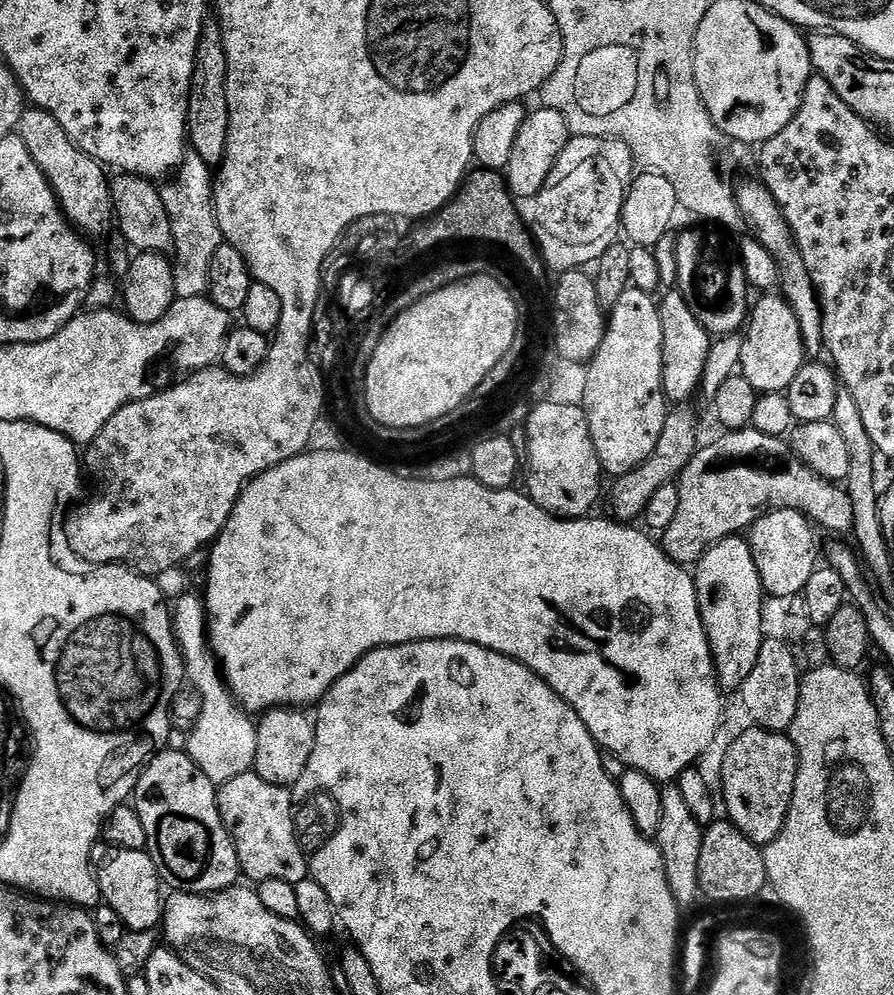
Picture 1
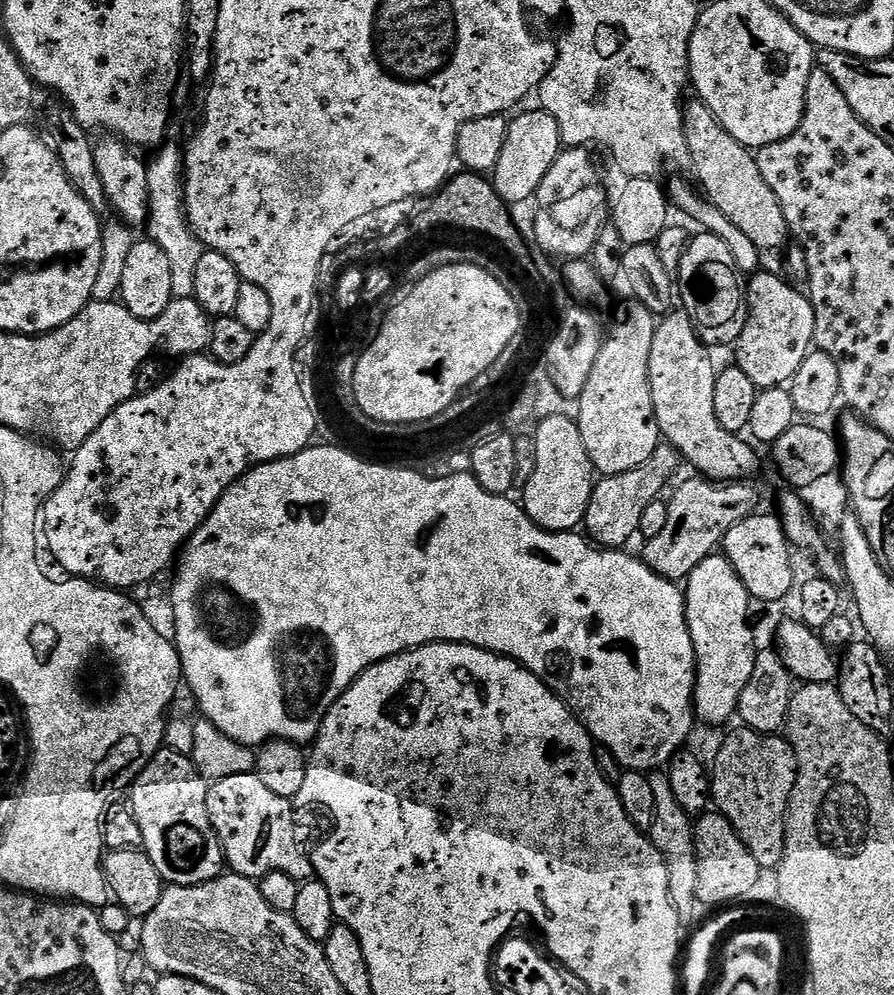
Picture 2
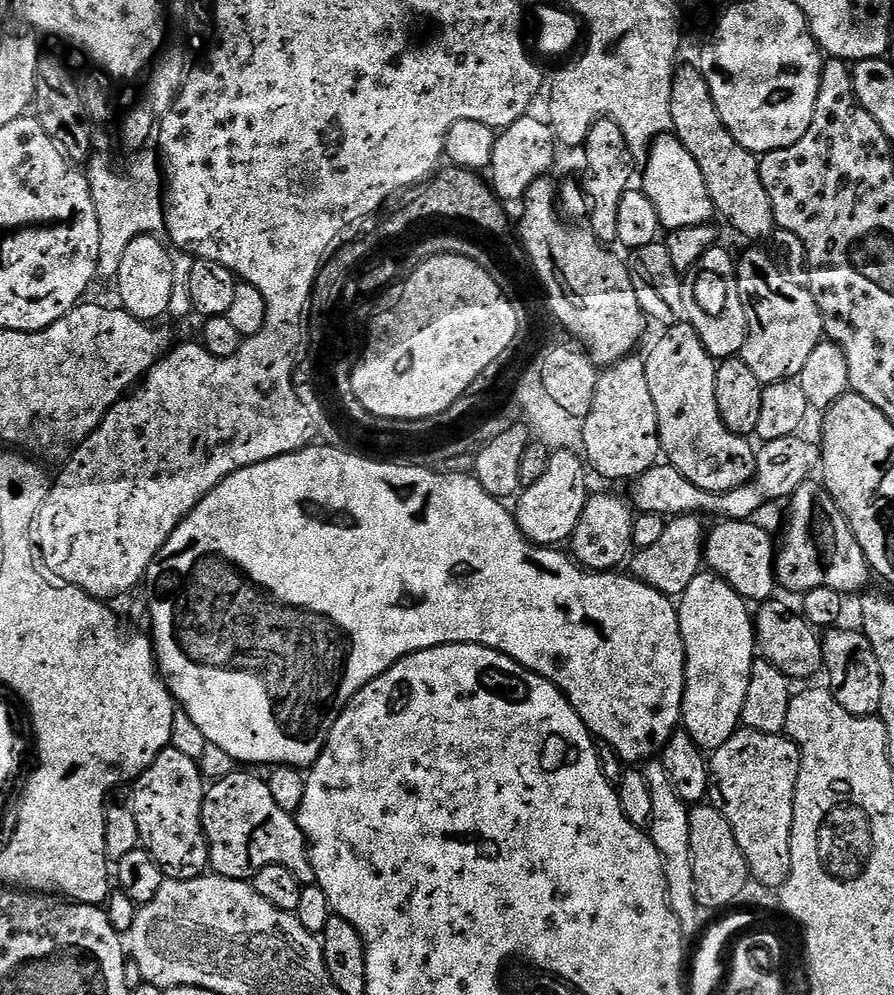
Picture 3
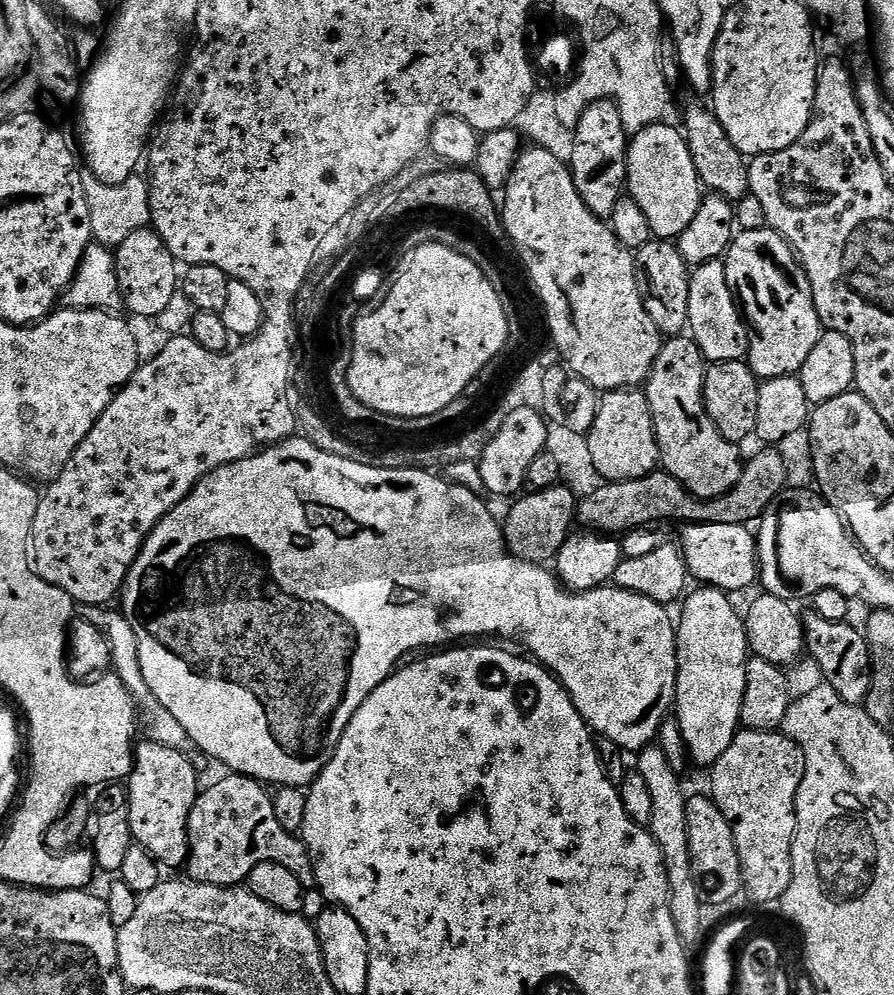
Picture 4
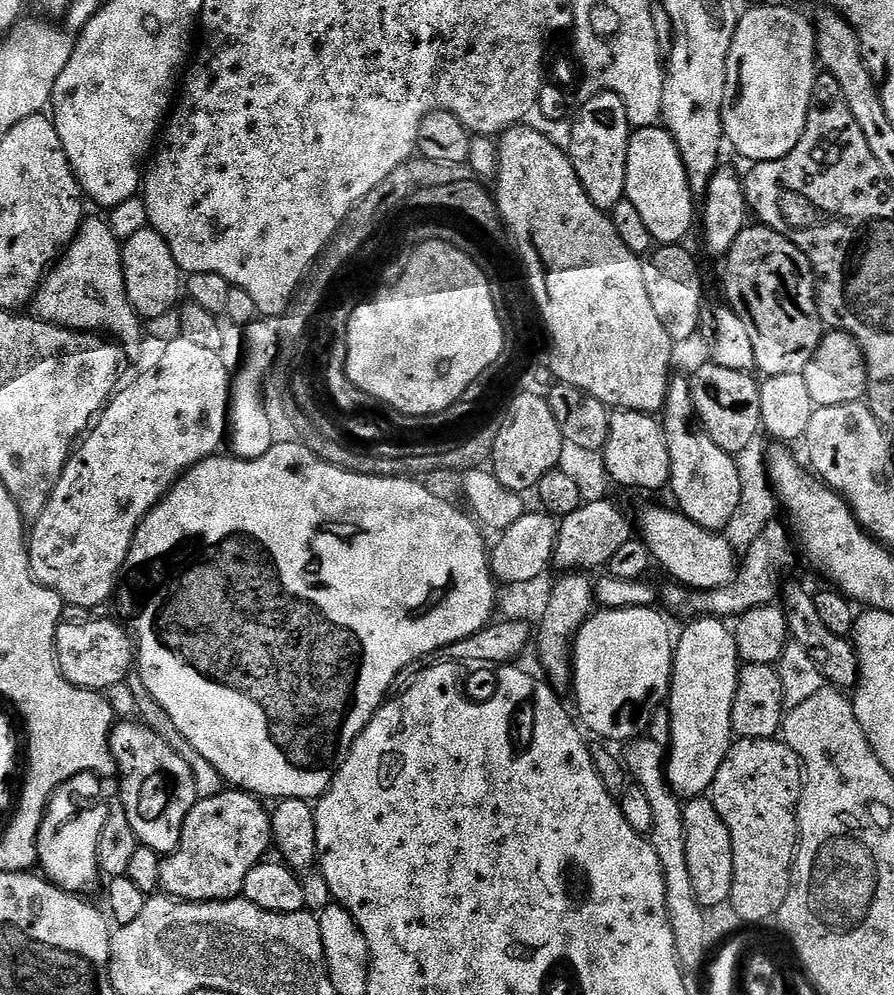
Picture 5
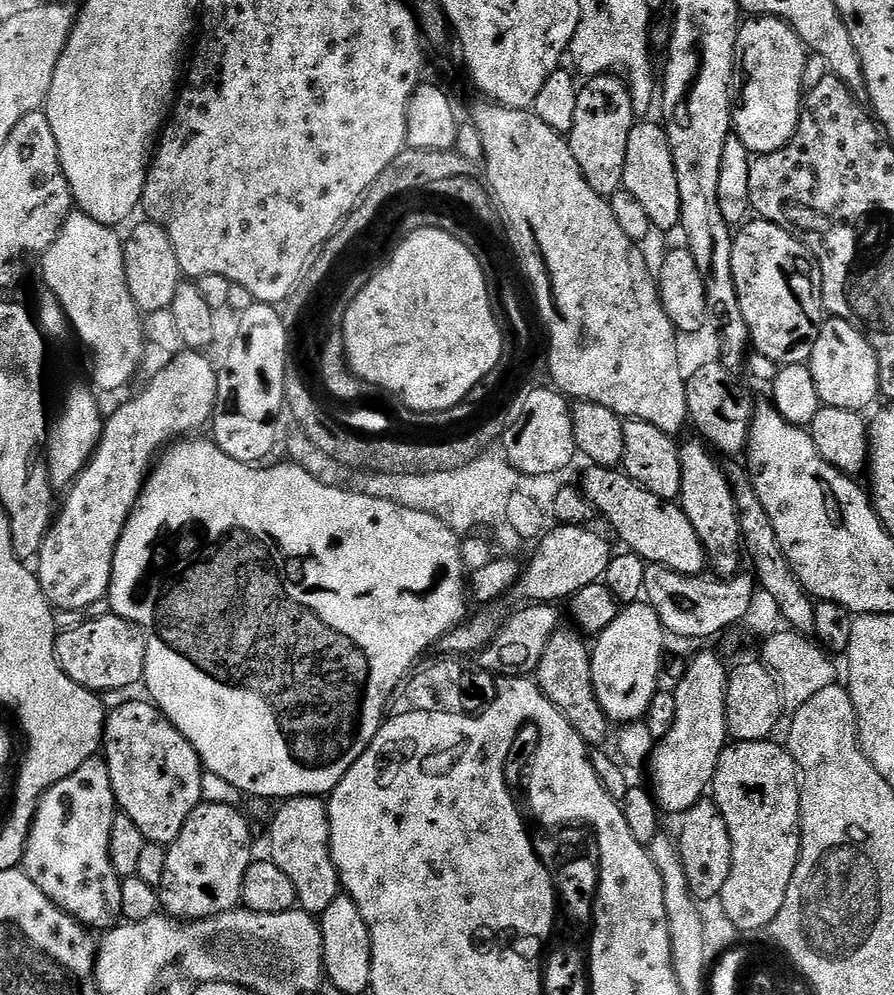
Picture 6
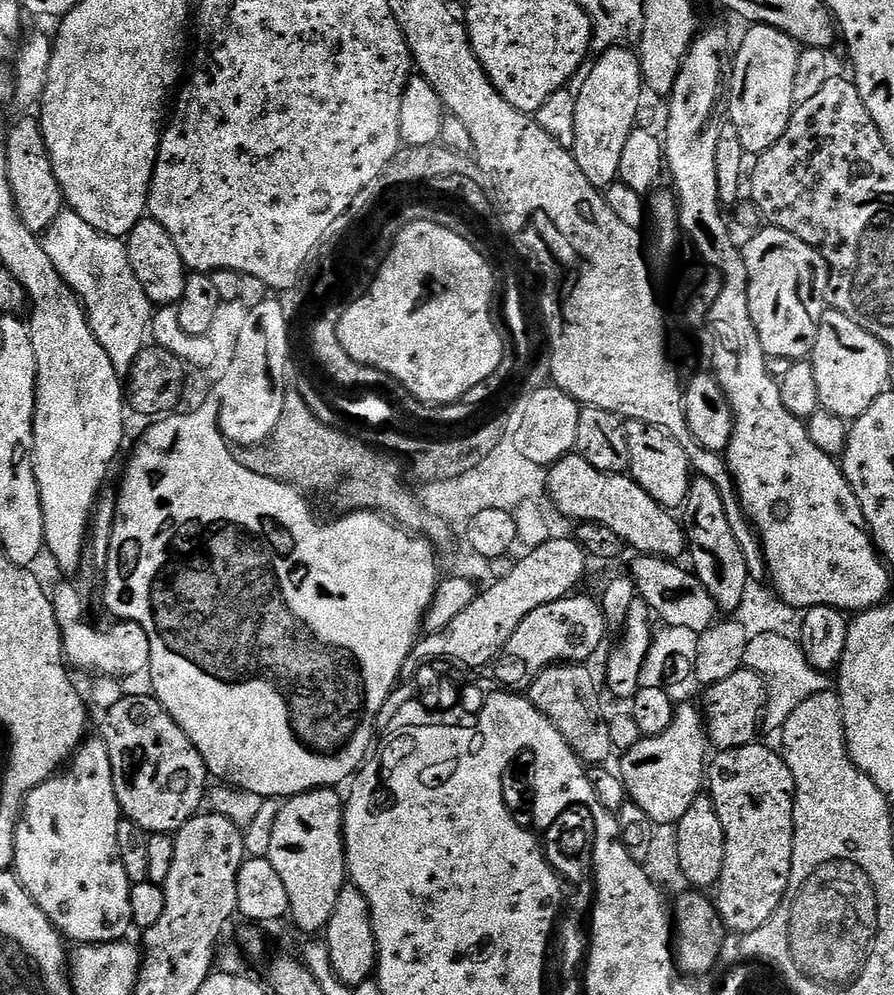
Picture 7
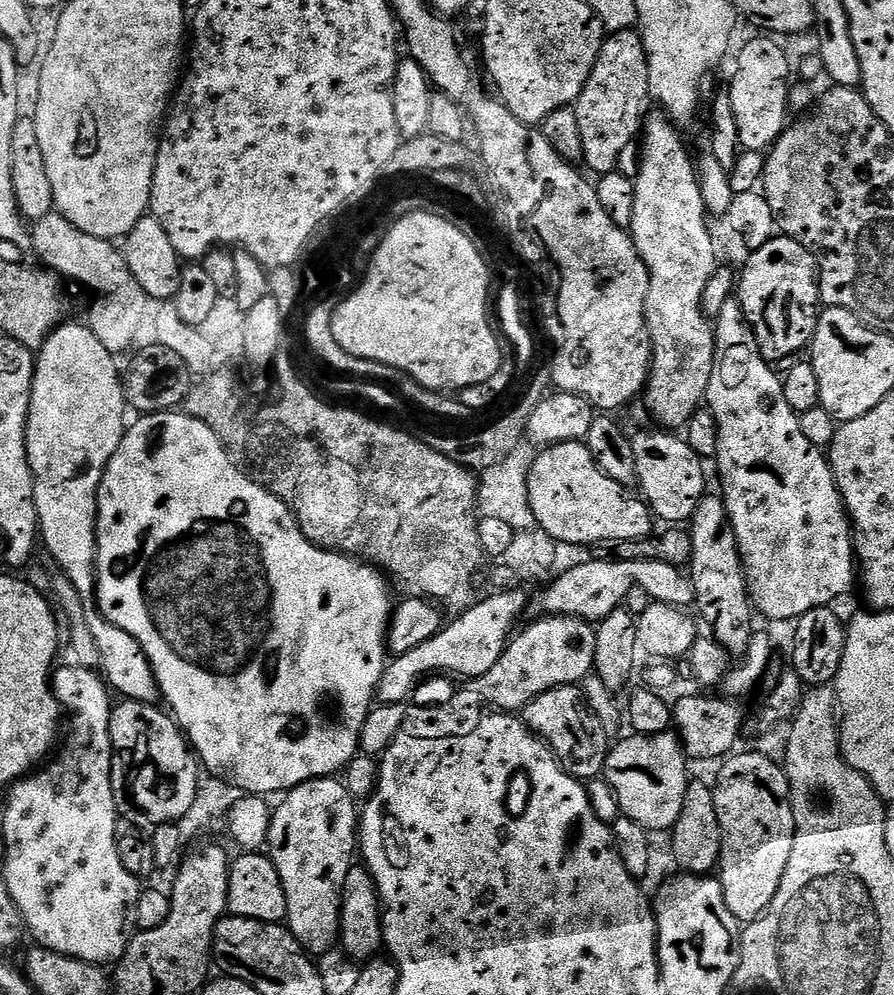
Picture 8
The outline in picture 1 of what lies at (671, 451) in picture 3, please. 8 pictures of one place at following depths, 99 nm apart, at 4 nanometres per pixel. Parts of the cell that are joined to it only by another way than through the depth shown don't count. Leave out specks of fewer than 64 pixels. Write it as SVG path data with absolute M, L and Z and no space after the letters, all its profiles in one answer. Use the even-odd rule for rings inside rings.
M668 290L663 293L664 297L659 297L660 317L662 318L662 366L664 367L664 395L669 401L688 400L696 392L696 387L701 387L704 378L704 367L708 351L712 349L713 337L704 329L702 322L694 318L694 310L686 302L686 298L679 290Z

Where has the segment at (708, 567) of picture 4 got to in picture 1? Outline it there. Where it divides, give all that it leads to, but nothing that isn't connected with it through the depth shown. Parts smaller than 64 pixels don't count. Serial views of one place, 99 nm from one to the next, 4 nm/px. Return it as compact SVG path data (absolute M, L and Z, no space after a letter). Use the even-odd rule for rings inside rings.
M789 508L768 512L747 529L746 539L754 566L758 568L758 578L769 597L799 597L803 593L806 582L810 582L810 574L818 567L818 544L816 548L816 536L812 531L812 521L798 510Z

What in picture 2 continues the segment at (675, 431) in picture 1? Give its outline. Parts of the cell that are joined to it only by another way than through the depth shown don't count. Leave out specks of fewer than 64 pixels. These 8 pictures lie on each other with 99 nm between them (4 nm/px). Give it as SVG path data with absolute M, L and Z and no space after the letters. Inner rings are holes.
M661 442L656 448L656 453L650 457L642 466L638 466L634 470L626 470L626 474L618 474L617 476L606 476L595 481L592 497L590 498L590 506L584 515L582 525L583 531L587 533L593 544L602 548L623 549L624 544L633 535L634 537L640 531L640 523L642 522L642 514L646 511L646 506L650 506L650 502L661 499L665 494L664 487L668 484L668 479L676 472L676 467L681 467L682 461L680 453L667 442Z

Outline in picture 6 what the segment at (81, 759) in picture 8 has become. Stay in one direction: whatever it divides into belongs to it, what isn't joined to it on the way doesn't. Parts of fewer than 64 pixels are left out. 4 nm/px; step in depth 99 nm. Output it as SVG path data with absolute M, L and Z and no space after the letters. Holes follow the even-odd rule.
M103 759L88 760L70 778L62 778L44 797L36 811L32 829L26 842L22 871L63 912L70 914L89 930L107 930L117 927L122 910L122 877L110 862L110 826L114 826L117 814L114 790L110 786L110 770Z

